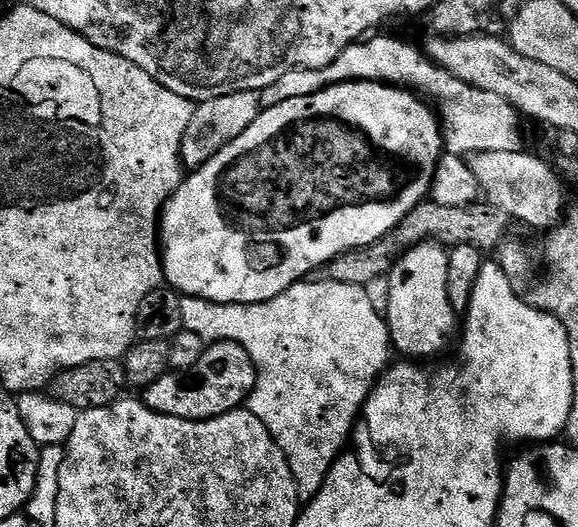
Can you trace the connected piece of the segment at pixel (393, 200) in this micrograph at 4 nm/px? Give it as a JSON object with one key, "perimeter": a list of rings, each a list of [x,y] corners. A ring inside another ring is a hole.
{"perimeter":[[[351,80],[345,84],[331,84],[329,88],[306,94],[306,98],[290,98],[290,102],[278,102],[278,106],[263,109],[258,118],[230,146],[218,150],[210,162],[189,171],[181,180],[178,190],[164,203],[158,225],[158,243],[162,253],[164,279],[167,287],[175,288],[185,296],[196,296],[215,304],[261,304],[282,294],[291,284],[301,283],[311,277],[315,268],[331,265],[344,252],[365,248],[387,236],[414,206],[429,199],[434,174],[440,165],[440,157],[446,152],[446,136],[437,109],[427,99],[407,88],[391,84],[375,84],[372,80]]]}

